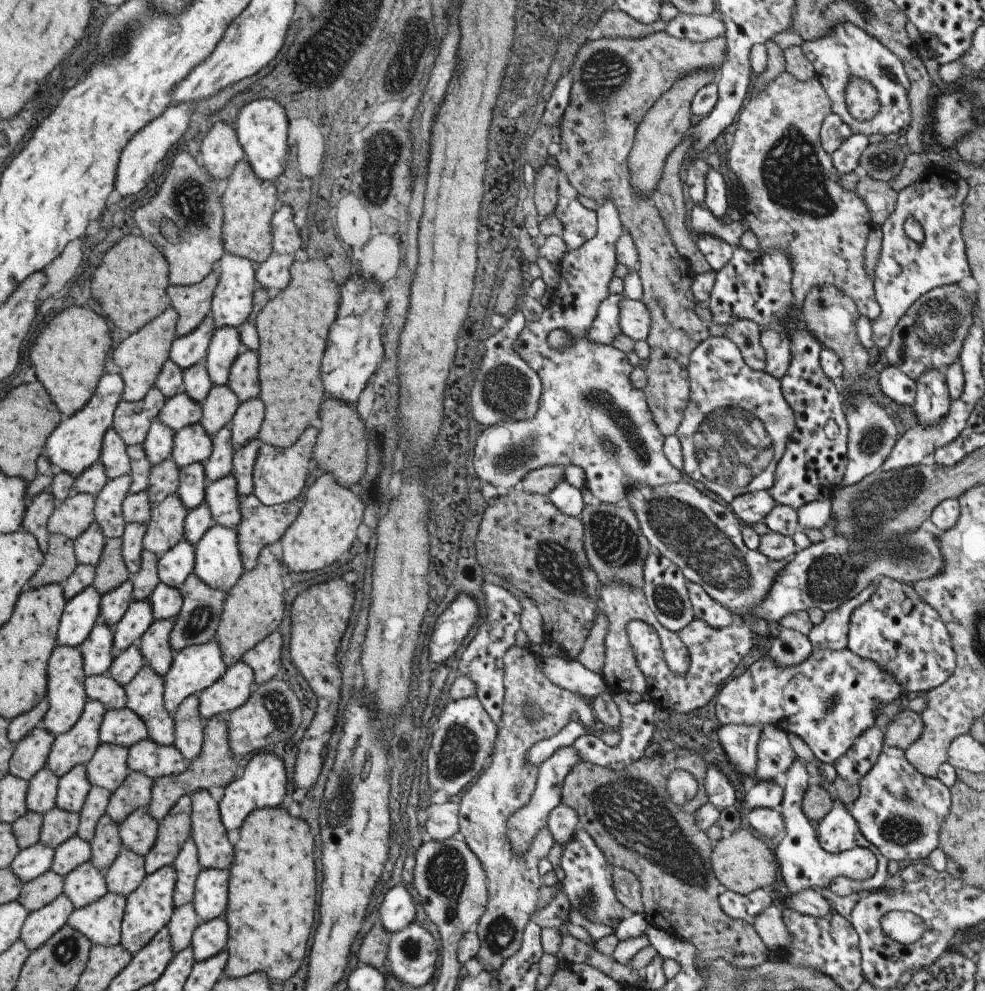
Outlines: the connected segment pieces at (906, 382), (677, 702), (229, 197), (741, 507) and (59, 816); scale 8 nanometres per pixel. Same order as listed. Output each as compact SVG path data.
M874 364L877 372L879 388L883 394L894 403L911 407L914 404L915 384L913 380L904 376L899 370L889 364Z
M693 618L687 626L683 626L676 634L684 648L688 651L689 665L687 672L675 676L667 668L660 639L651 628L641 620L631 620L627 623L627 639L635 658L640 675L647 680L647 694L649 701L659 710L668 714L687 714L693 710L701 710L717 694L717 686L732 674L734 668L745 654L755 646L757 632L749 628L745 622L733 622L724 628L711 628L703 620Z
M241 160L227 178L225 192L221 195L223 214L222 241L225 252L239 258L247 258L254 264L267 260L271 252L271 214L275 208L275 186L273 181L259 180L251 172L249 164Z
M754 491L737 496L731 503L732 512L741 524L751 527L763 518L776 505L765 491Z
M53 806L42 816L38 841L54 850L59 844L76 835L79 820L80 817L77 813Z

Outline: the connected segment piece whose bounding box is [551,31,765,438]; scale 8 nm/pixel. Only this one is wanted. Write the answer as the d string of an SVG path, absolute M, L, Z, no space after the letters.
M664 31L645 38L599 38L589 40L573 59L569 101L561 114L559 153L551 161L565 172L569 184L578 195L593 200L597 207L611 200L617 208L622 229L631 239L638 255L636 270L642 287L641 303L649 312L646 344L649 357L642 363L646 374L642 392L651 420L664 438L673 435L683 419L689 397L687 366L691 350L709 336L729 338L739 350L741 359L753 371L765 368L764 352L759 346L761 327L749 320L731 324L703 321L690 304L688 286L695 276L689 264L673 248L663 220L647 198L635 194L629 184L625 160L633 145L637 124L647 110L669 88L689 72L717 70L727 56L725 36L705 42L673 38Z

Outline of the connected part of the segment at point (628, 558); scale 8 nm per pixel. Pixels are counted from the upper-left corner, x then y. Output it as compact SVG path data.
M595 501L595 504L583 506L579 518L584 528L582 546L585 556L600 586L607 582L617 582L629 584L631 588L641 588L643 564L649 552L649 545L629 507L624 503L613 505Z

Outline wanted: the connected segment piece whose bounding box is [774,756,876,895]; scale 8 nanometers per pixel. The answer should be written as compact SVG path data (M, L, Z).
M795 756L787 772L783 774L781 788L783 799L780 803L782 822L785 830L785 837L775 848L774 856L778 863L778 874L781 875L783 883L791 895L795 891L806 889L826 889L832 879L843 877L853 881L870 879L876 870L875 854L868 848L856 847L841 853L827 853L823 851L816 840L815 826L807 821L803 815L801 802L809 785L809 774L805 770L803 760Z

